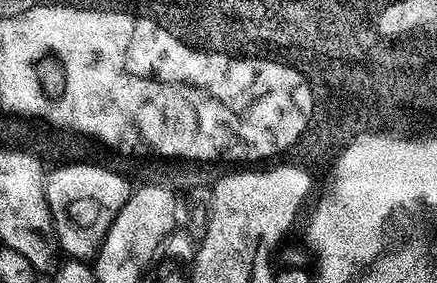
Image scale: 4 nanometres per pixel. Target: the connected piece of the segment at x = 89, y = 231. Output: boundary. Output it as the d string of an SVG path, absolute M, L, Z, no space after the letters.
M81 164L78 167L54 171L50 179L50 191L48 192L48 209L52 213L52 228L55 240L68 252L67 256L72 259L92 259L100 252L104 242L115 221L115 217L123 209L128 197L133 192L133 186L128 186L128 181L123 172L117 171L104 165Z

